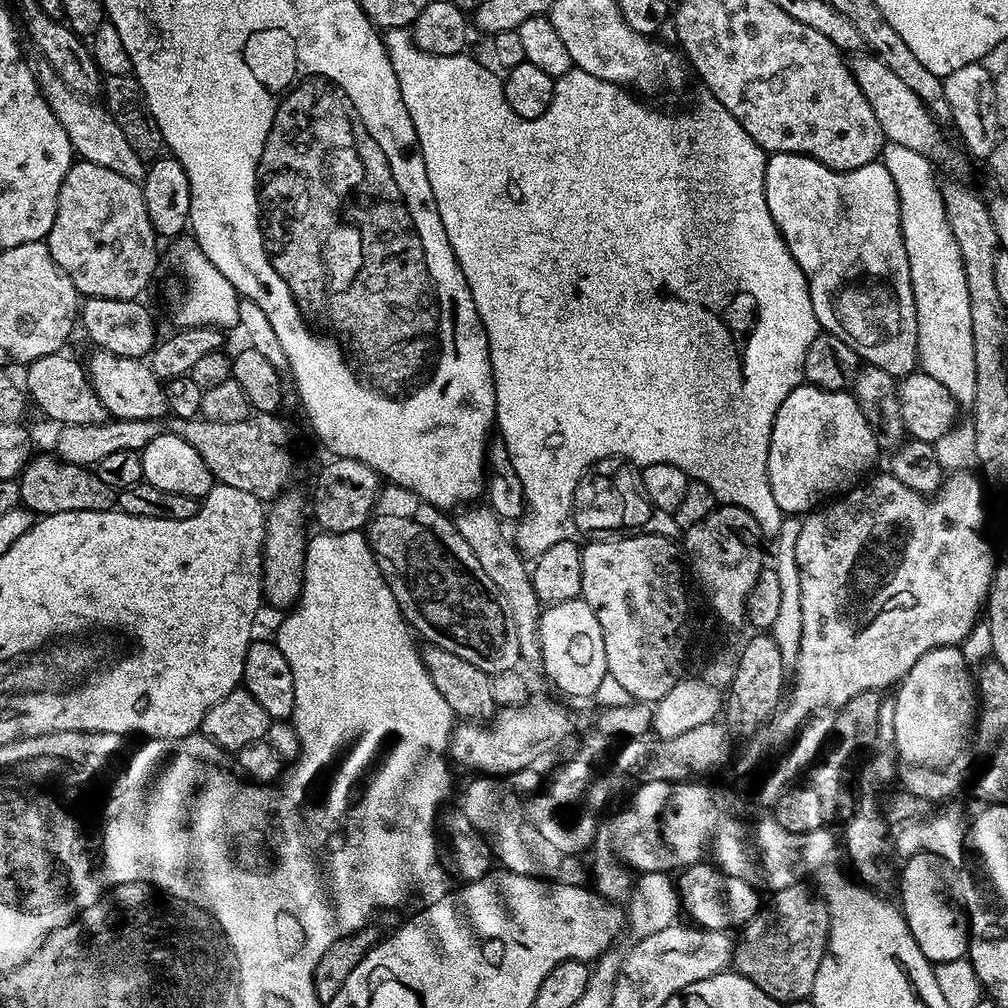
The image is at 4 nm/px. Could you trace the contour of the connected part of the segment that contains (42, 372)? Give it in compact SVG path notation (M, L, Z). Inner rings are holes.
M59 351L27 364L25 372L28 373L25 374L24 380L22 379L23 387L30 395L31 401L33 398L37 406L56 423L56 426L103 424L110 415L106 406L102 404L102 398L94 394L94 386L90 386L85 365L81 361L79 364L72 356L64 355L63 351Z

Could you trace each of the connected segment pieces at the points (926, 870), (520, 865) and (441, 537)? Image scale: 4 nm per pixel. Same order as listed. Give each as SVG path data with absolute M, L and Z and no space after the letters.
M919 852L916 855L909 855L907 857L908 865L903 865L902 875L898 880L898 888L900 884L900 897L898 897L898 903L903 911L906 922L910 926L910 934L914 934L914 942L918 942L918 950L922 950L922 954L926 954L926 958L930 963L935 966L942 962L954 962L955 960L962 960L967 957L968 954L968 937L970 935L970 916L966 911L966 904L964 908L964 896L960 893L960 876L958 873L957 865L952 864L948 860L944 860L942 857L935 856L932 853Z
M530 767L509 771L507 776L472 778L464 792L462 810L490 837L495 855L507 871L560 882L572 868L574 848L557 820L545 781L540 781L536 771Z
M388 482L381 487L380 494L376 497L376 505L372 508L372 516L368 519L366 525L366 535L370 550L376 555L376 565L386 578L386 582L398 602L401 614L408 621L413 633L417 637L425 636L423 639L427 643L434 646L442 646L442 650L450 650L450 654L458 654L458 658L466 658L466 662L470 662L470 666L478 666L478 670L489 674L516 668L521 663L520 651L518 650L518 634L514 634L514 618L510 618L506 602L502 598L502 590L498 590L498 586L494 586L490 574L486 574L486 570L482 570L482 565L478 563L478 558L474 558L474 550L470 550L466 538L462 538L462 534L458 534L451 515L445 514L430 502L426 502L418 494L414 494L402 486Z

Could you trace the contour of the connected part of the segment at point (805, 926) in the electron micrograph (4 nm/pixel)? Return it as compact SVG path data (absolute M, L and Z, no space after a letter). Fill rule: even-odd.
M801 882L775 892L771 897L773 908L765 907L759 916L744 925L732 953L731 967L736 973L784 1006L811 997L814 977L818 975L818 966L822 966L822 954L826 954L828 945L832 918L829 901L808 886Z

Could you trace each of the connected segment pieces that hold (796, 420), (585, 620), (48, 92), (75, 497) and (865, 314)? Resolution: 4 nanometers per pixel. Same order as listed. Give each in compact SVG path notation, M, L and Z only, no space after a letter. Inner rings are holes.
M802 382L789 394L786 402L778 406L778 414L772 423L768 477L770 490L774 490L774 502L778 502L780 511L785 514L807 514L829 498L851 489L861 478L867 477L880 455L880 444L874 438L872 428L866 422L851 391L831 392Z
M583 598L549 604L540 614L540 658L542 669L552 684L568 696L595 697L602 678L608 675L606 642L602 642L602 626Z
M37 63L34 71L44 101L50 106L50 110L54 110L54 118L62 122L62 130L66 130L66 138L70 138L73 153L81 160L94 162L94 166L106 166L106 170L122 174L122 178L143 181L145 161L134 154L130 142L126 142L126 134L122 134L122 126L114 122L103 103L72 92L70 86L66 86L66 82L62 82L62 78L58 78L58 74L48 64Z
M55 454L33 455L18 477L20 504L33 514L49 516L78 510L111 512L116 508L117 489L106 486L91 467L71 464Z
M774 152L768 156L768 165L764 171L764 193L766 194L766 206L770 210L770 218L774 218L780 236L786 242L794 262L798 262L798 266L806 278L810 290L811 306L814 307L814 316L821 329L841 338L842 342L858 353L861 361L879 366L891 376L900 377L903 358L912 356L919 359L917 354L918 318L912 283L910 282L910 266L906 258L906 246L900 233L900 202L896 198L896 187L884 163L873 162L849 172L836 172L834 169L826 167L822 162L815 160L813 156L803 156L793 152Z

